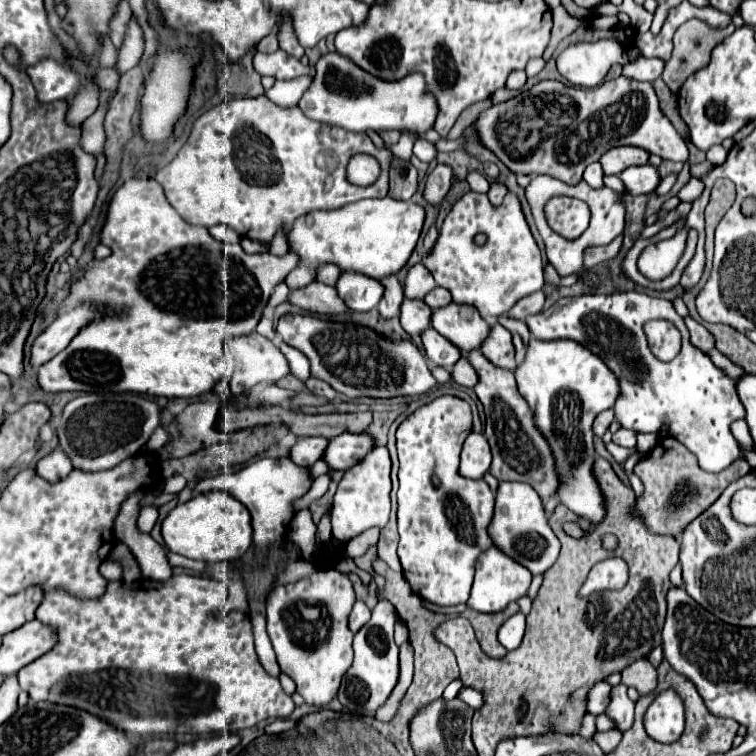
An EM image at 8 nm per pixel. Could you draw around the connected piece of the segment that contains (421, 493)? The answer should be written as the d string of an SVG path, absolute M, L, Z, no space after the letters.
M451 395L419 407L397 429L399 559L413 593L435 605L467 603L477 557L493 545L487 527L495 495L485 481L459 475L459 453L469 433L471 409Z

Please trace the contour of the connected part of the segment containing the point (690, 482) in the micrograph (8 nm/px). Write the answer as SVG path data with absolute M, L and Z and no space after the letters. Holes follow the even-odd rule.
M667 435L659 439L655 449L647 457L643 457L635 465L635 469L637 469L635 471L637 477L645 485L645 495L637 499L637 511L641 513L645 525L649 525L653 533L677 535L683 531L683 527L689 521L693 521L699 513L703 513L733 479L743 477L749 471L749 463L737 459L721 473L707 473L697 465L695 455L689 449L685 449L685 445L681 445L677 439ZM719 481L721 481L721 489L719 489Z

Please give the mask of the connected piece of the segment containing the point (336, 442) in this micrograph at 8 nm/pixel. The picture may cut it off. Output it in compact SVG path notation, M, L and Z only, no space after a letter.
M343 433L329 441L323 459L333 471L345 471L357 465L375 447L375 437L365 433Z

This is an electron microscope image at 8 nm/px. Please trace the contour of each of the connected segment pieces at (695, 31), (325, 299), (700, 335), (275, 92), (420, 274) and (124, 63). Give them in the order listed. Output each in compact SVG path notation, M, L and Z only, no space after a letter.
M691 19L689 23L681 25L673 37L675 49L673 57L669 59L669 65L663 71L663 81L673 93L679 93L683 87L683 81L691 77L695 71L705 67L709 63L709 53L715 45L719 45L725 37L729 37L735 31L735 25L729 25L725 29L711 29L699 19Z
M309 283L303 289L297 289L291 293L289 301L305 311L313 311L319 315L339 315L339 313L347 313L349 307L341 301L341 297L337 297L337 289L323 285L323 283Z
M685 317L685 323L689 327L689 333L691 333L691 343L703 351L711 351L715 345L713 345L713 337L709 337L709 331L705 327L701 327L699 323L695 323L691 317Z
M295 77L293 81L275 81L275 85L265 91L265 95L281 107L293 107L301 99L309 83L311 83L311 77Z
M423 263L413 265L405 279L405 295L409 299L423 299L431 289L435 289L435 281L433 275L429 275L429 269L425 269Z
M131 15L131 21L127 23L127 33L123 39L123 45L119 49L119 59L115 69L119 73L125 73L129 69L133 69L135 65L139 65L141 57L145 51L145 37L143 37L143 29L137 23L137 17Z

